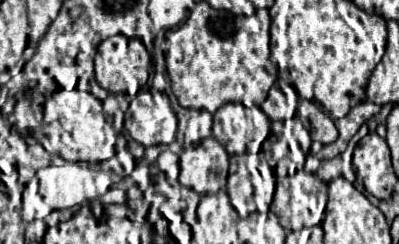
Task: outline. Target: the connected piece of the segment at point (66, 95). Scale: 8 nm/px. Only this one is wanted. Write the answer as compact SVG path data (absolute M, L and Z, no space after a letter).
M59 89L45 103L51 105L51 113L43 117L43 133L49 137L53 153L61 155L65 161L85 161L85 163L101 163L115 153L101 153L105 143L105 117L101 109L101 101L85 91L65 91Z

